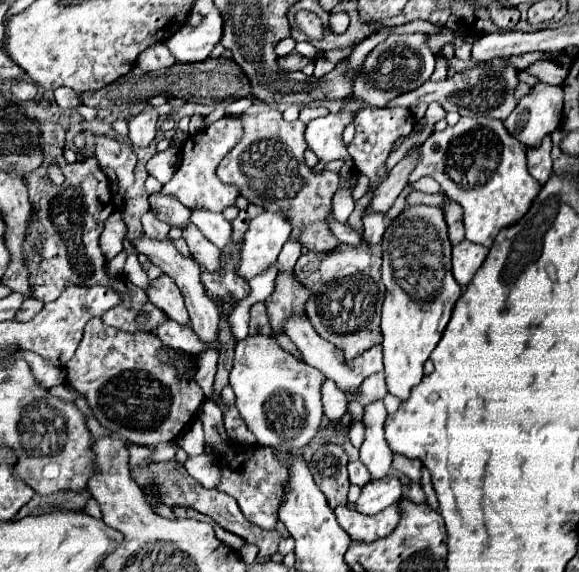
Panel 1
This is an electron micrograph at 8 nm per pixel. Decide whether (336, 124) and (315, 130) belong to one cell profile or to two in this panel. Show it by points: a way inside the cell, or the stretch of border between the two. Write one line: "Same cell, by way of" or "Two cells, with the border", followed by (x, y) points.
Same cell, by way of (322, 132)

